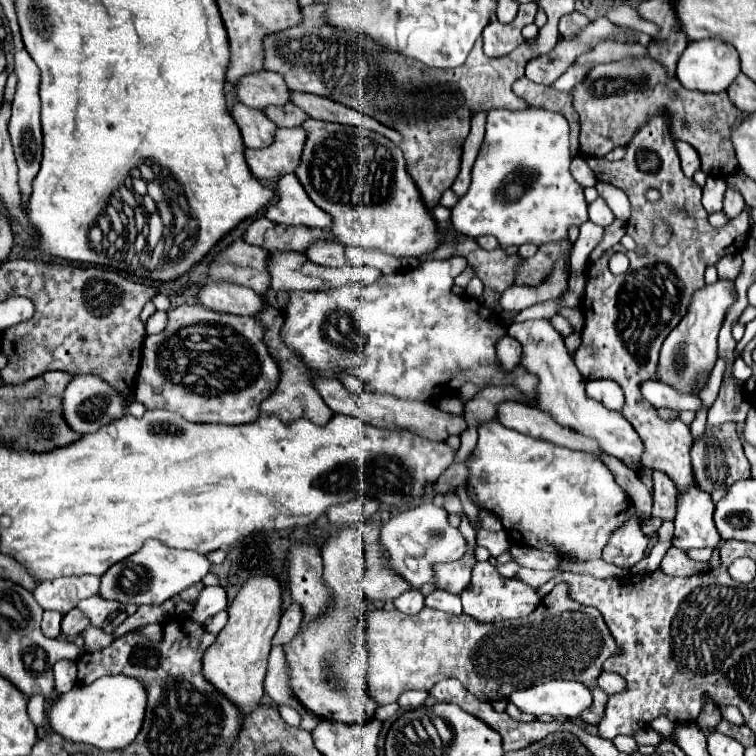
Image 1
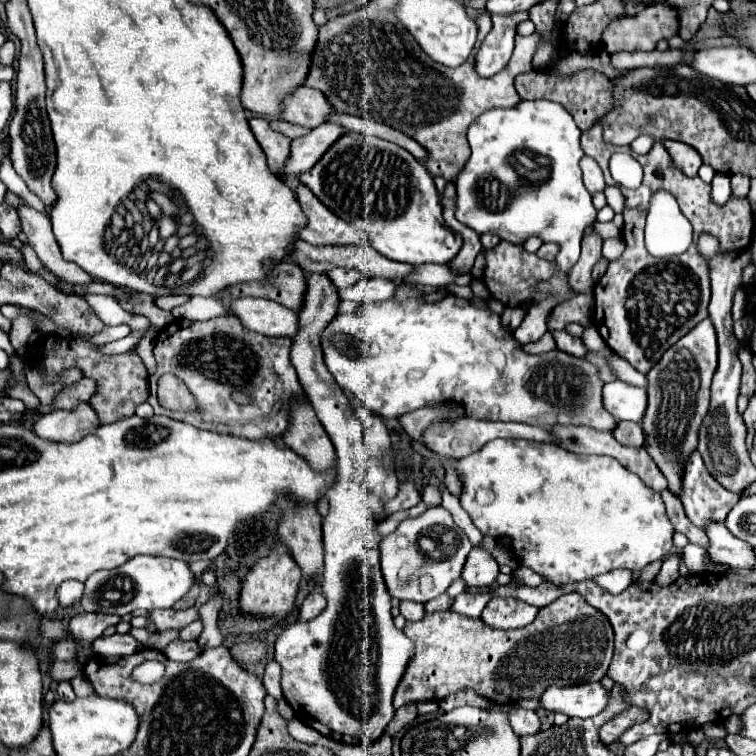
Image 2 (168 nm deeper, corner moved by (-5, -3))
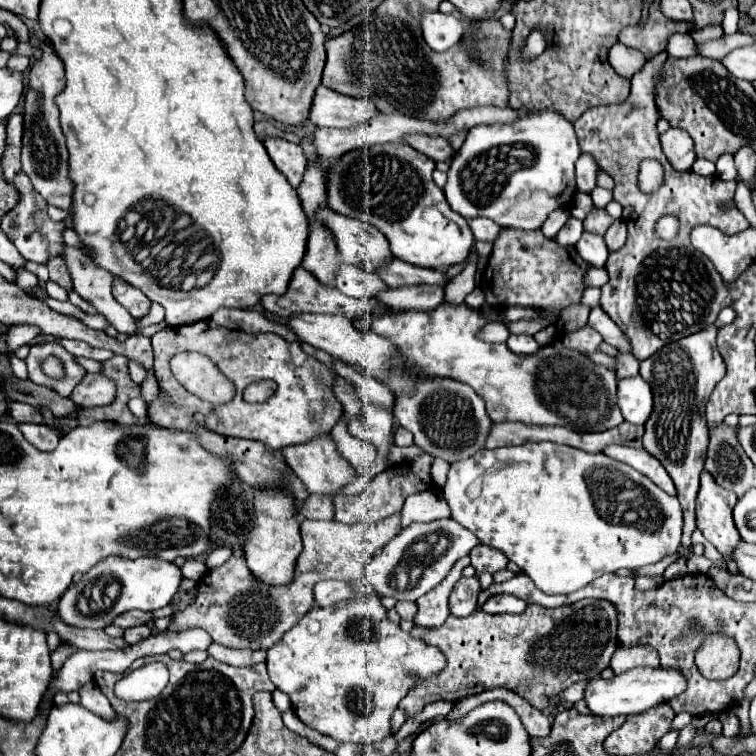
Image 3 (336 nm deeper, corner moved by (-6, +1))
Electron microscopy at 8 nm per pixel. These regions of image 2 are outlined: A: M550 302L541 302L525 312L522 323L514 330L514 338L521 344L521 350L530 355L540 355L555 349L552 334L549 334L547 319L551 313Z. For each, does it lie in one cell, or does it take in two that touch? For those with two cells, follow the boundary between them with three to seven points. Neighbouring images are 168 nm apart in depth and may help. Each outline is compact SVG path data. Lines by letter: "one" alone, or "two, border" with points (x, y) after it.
A: two, border (548, 331), (537, 340), (530, 340), (521, 345)

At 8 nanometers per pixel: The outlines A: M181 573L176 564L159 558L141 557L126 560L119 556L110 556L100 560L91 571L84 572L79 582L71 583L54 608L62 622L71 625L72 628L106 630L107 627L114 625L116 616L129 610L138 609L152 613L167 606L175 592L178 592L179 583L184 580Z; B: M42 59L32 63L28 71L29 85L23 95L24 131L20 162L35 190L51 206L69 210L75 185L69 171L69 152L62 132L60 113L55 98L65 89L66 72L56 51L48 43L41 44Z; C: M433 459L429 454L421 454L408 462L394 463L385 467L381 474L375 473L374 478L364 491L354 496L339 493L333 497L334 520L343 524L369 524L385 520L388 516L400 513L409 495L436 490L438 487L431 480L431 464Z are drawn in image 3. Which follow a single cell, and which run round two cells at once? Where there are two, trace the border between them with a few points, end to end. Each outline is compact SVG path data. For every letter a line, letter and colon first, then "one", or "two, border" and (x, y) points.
A: one
B: one
C: one

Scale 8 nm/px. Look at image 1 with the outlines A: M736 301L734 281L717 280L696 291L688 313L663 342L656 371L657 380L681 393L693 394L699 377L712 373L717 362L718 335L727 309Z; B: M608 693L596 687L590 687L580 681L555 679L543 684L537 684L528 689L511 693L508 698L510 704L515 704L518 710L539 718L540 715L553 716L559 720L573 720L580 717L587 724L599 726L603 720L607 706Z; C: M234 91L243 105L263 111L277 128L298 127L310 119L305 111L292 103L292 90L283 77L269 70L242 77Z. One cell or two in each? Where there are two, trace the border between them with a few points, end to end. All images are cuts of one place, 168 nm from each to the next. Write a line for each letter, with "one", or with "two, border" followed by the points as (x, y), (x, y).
A: one
B: two, border (591, 687), (592, 702), (580, 716)
C: two, border (291, 102), (289, 101), (282, 106), (266, 106), (262, 110)

